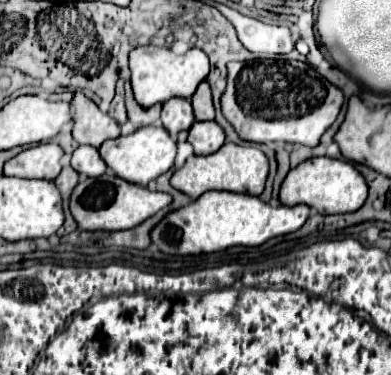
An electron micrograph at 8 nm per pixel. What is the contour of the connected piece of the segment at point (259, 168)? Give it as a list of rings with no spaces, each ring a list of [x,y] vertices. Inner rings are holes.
[[[224,143],[216,153],[212,155],[192,155],[186,159],[184,167],[178,169],[170,183],[174,189],[190,195],[192,199],[198,199],[202,193],[210,189],[218,191],[234,191],[234,193],[250,193],[250,195],[262,195],[266,179],[268,179],[268,157],[256,149],[256,147],[244,147],[236,143]]]

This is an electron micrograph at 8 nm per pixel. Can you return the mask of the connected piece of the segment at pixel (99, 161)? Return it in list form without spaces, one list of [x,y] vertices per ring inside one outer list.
[[[80,145],[74,153],[72,153],[72,167],[86,177],[100,177],[108,171],[106,161],[102,159],[100,151],[90,147],[90,145]]]

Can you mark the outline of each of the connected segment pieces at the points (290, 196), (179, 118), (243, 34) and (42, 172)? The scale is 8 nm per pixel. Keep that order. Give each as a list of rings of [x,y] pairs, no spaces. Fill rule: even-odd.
[[[312,157],[302,161],[296,169],[290,169],[280,189],[280,201],[284,205],[304,203],[322,215],[358,211],[366,203],[366,199],[368,199],[368,183],[364,175],[348,161],[330,157]]]
[[[190,99],[166,101],[166,105],[162,107],[162,125],[170,131],[170,135],[174,135],[174,139],[178,137],[180,131],[190,129],[192,123],[194,123],[194,111]]]
[[[224,5],[224,15],[236,27],[240,43],[252,53],[290,53],[294,41],[286,25],[262,23]]]
[[[44,143],[44,145],[36,145],[32,149],[26,149],[22,153],[18,153],[14,159],[10,159],[4,167],[4,175],[8,177],[24,177],[24,179],[56,179],[58,173],[62,171],[62,159],[64,149],[56,143]]]

